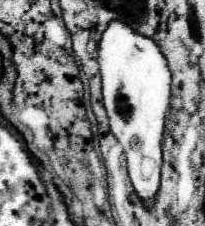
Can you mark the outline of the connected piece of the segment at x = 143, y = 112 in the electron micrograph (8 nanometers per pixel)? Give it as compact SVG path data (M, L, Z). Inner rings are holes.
M112 21L104 31L98 47L98 63L102 75L104 107L110 119L110 129L116 139L124 145L128 161L128 175L136 195L144 207L150 209L160 189L160 167L162 167L162 135L164 119L170 103L170 71L166 57L158 45L132 31L122 21Z

